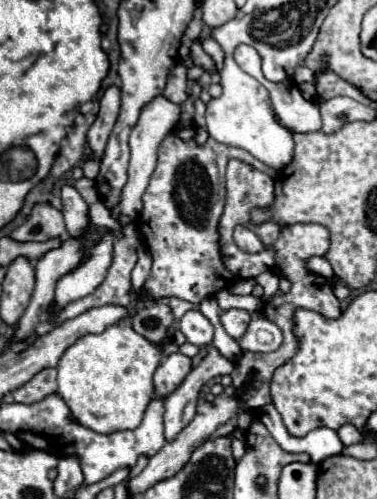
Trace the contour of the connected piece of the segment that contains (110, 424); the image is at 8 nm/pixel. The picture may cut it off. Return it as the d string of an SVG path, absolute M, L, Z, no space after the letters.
M111 325L99 335L77 339L57 363L57 395L69 407L73 421L109 435L135 429L153 399L153 373L161 361L161 345L147 341L131 325Z

